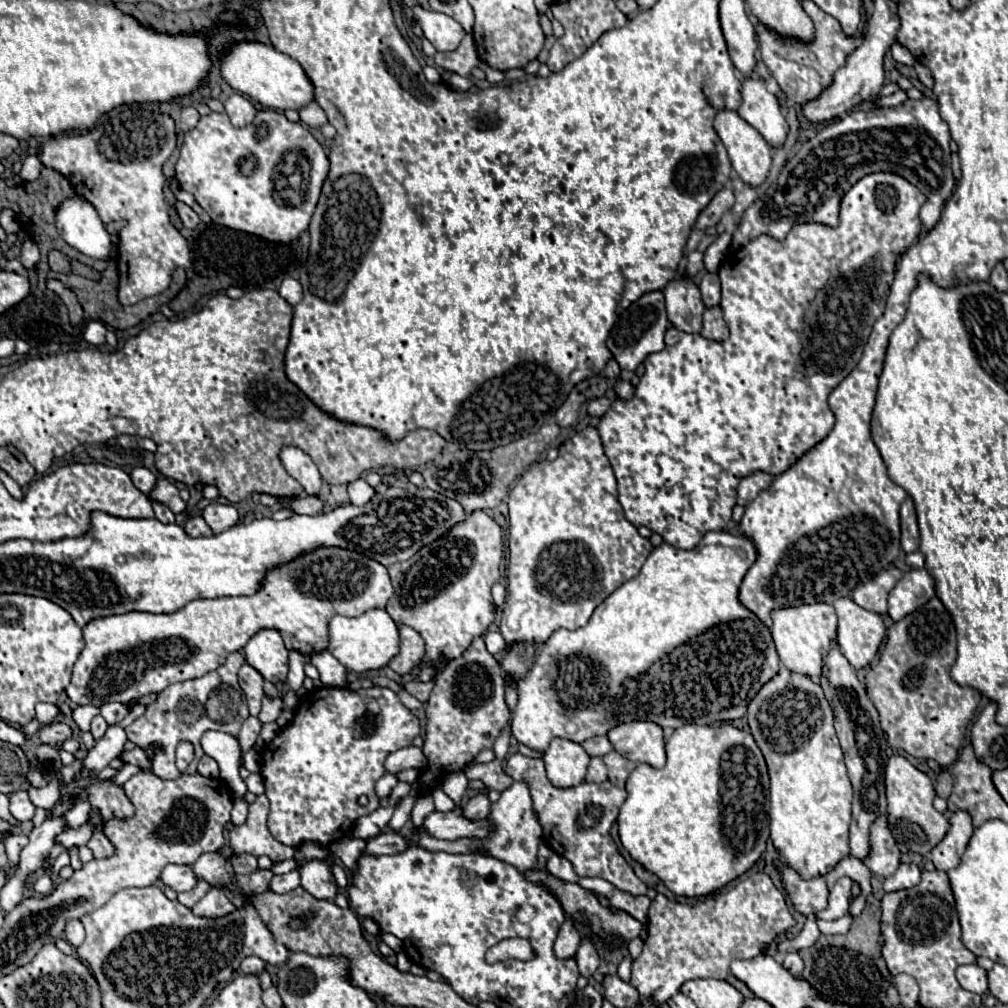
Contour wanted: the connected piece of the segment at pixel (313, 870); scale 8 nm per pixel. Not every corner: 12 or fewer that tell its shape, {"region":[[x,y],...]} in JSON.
{"region":[[329,860],[299,866],[301,886],[319,900],[337,894]]}

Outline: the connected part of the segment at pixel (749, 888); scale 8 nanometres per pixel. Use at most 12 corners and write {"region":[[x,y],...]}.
{"region":[[765,872],[697,904],[657,894],[631,984],[725,980],[797,920]]}

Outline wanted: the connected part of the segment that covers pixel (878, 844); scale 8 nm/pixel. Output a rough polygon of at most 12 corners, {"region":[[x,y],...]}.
{"region":[[879,816],[871,828],[871,854],[863,860],[875,876],[899,868],[899,850]]}

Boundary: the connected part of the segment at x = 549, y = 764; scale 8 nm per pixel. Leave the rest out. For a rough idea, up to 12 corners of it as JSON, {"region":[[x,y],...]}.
{"region":[[553,738],[543,752],[553,786],[585,780],[589,754],[577,742]]}

